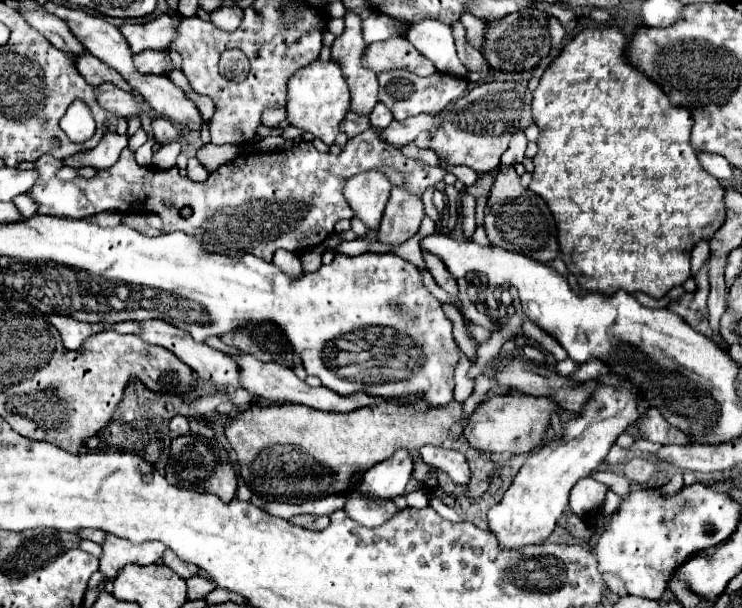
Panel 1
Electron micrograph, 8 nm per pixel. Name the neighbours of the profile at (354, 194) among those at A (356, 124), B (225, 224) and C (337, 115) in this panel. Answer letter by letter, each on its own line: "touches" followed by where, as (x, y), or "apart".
A: apart
B: touches (361, 172)
C: apart

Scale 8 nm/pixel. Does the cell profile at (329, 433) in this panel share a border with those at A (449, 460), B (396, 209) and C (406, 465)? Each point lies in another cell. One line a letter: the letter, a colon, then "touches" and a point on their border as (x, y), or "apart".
A: touches (450, 449)
B: apart
C: touches (388, 458)

